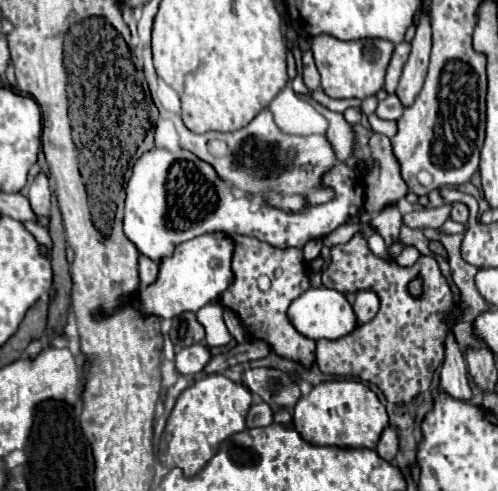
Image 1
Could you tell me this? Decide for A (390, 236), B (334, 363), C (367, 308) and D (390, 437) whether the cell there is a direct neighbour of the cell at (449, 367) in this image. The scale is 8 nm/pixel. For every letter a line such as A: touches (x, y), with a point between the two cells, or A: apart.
A: apart
B: touches (443, 344)
C: apart
D: apart

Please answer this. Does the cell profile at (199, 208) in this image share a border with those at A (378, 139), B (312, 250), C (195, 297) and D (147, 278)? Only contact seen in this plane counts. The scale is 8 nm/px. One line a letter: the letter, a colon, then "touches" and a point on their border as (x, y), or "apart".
A: touches (363, 193)
B: touches (310, 241)
C: touches (194, 238)
D: touches (149, 258)

